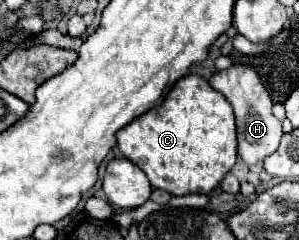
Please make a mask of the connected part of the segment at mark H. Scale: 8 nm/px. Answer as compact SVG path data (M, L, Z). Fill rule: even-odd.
M235 63L233 67L229 67L225 71L213 73L209 83L211 83L213 89L221 91L227 97L227 101L233 105L233 109L235 109L239 157L247 165L255 165L257 161L263 161L267 155L271 155L279 147L283 129L281 129L281 121L271 113L271 107L273 107L271 93L263 85L261 75L255 69L247 67L247 65Z

